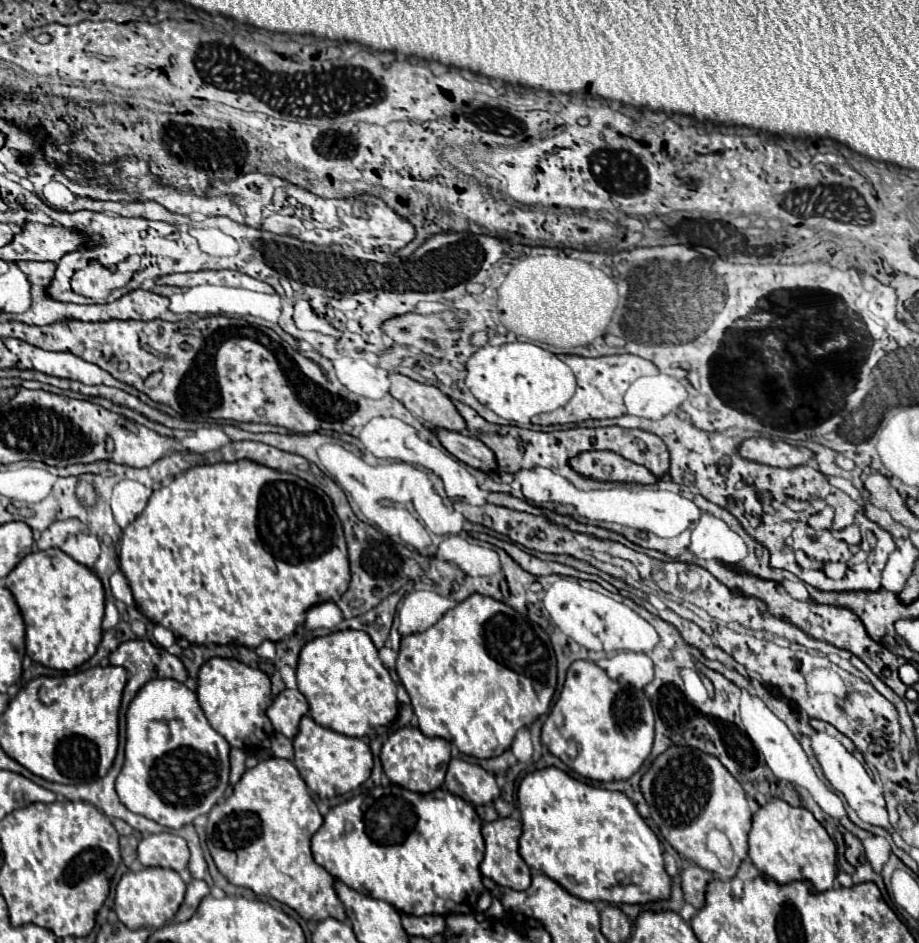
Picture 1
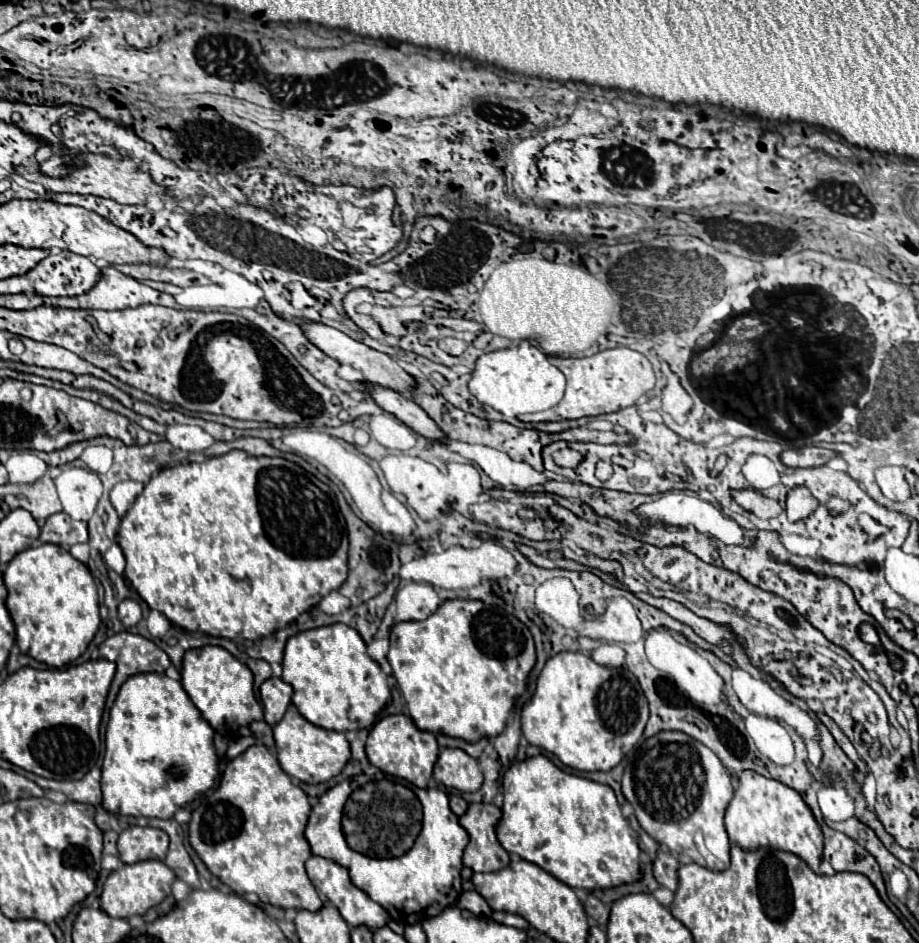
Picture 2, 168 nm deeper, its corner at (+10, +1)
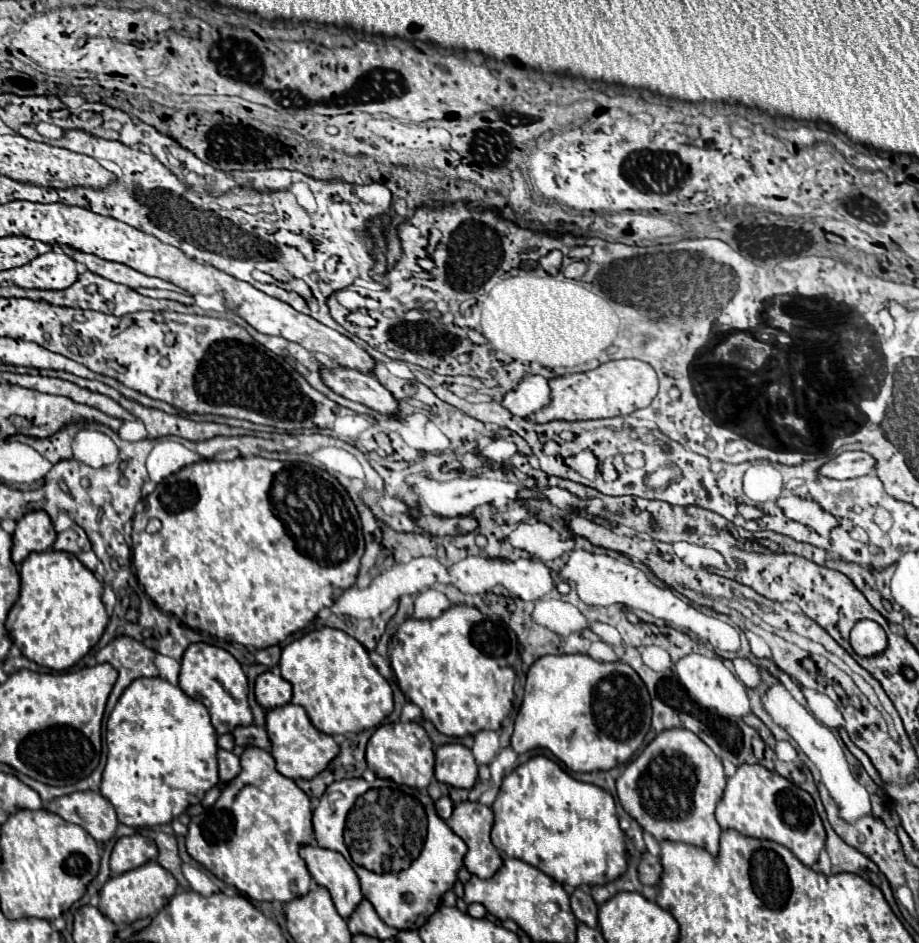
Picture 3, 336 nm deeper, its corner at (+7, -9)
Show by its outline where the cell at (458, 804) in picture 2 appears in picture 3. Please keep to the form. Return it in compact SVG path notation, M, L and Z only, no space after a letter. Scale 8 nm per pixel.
M440 797L436 801L436 813L440 815L440 819L448 819L452 815L452 809L454 809L454 803L450 801L450 797Z

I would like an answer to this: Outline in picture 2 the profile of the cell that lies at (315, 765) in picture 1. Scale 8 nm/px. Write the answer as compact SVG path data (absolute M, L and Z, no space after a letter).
M289 705L281 723L273 727L273 733L275 733L277 759L283 771L303 783L309 783L309 785L325 783L337 777L345 769L345 765L351 761L351 745L347 737L339 731L327 731L327 729L315 727L297 711L295 705Z

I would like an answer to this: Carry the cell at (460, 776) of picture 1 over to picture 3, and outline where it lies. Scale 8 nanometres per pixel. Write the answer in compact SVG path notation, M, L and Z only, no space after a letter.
M446 743L436 747L434 775L442 783L472 789L478 779L478 765L468 747L460 743Z

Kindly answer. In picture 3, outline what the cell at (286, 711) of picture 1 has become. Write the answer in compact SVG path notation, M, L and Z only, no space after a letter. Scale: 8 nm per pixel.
M264 671L256 679L254 695L256 695L256 701L268 711L268 709L286 705L292 699L292 685L280 675L272 671Z

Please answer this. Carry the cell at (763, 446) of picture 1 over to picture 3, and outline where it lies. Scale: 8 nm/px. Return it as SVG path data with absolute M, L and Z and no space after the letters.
M844 451L834 457L830 463L822 465L820 473L834 479L854 479L868 473L874 473L876 459L864 451Z

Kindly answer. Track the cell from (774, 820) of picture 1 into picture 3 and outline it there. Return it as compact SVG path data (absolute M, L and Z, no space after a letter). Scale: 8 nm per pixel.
M744 763L732 777L728 777L724 795L716 805L716 821L722 829L736 829L748 837L776 841L788 847L808 867L818 861L826 841L826 831L810 793L760 763Z

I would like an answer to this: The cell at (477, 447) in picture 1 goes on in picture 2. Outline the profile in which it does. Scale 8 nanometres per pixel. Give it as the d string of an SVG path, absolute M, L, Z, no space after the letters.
M367 385L367 387L371 389L371 397L375 399L375 403L381 409L385 409L387 413L393 413L415 433L419 433L431 441L445 439L445 433L437 427L437 423L433 423L433 419L429 419L429 415L425 415L425 411L421 407L417 407L417 403L413 403L413 399L409 399L401 393L383 389L383 387L373 387L373 385Z

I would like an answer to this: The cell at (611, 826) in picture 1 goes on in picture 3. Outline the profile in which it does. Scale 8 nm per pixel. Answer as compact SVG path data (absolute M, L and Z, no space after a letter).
M532 757L520 767L516 767L508 777L504 777L496 801L492 803L492 811L494 847L504 851L508 857L516 857L534 865L536 869L540 869L542 873L546 873L562 885L604 885L626 871L624 833L618 827L612 795L602 787L572 779L568 773L562 771L562 767L556 761L548 757Z

